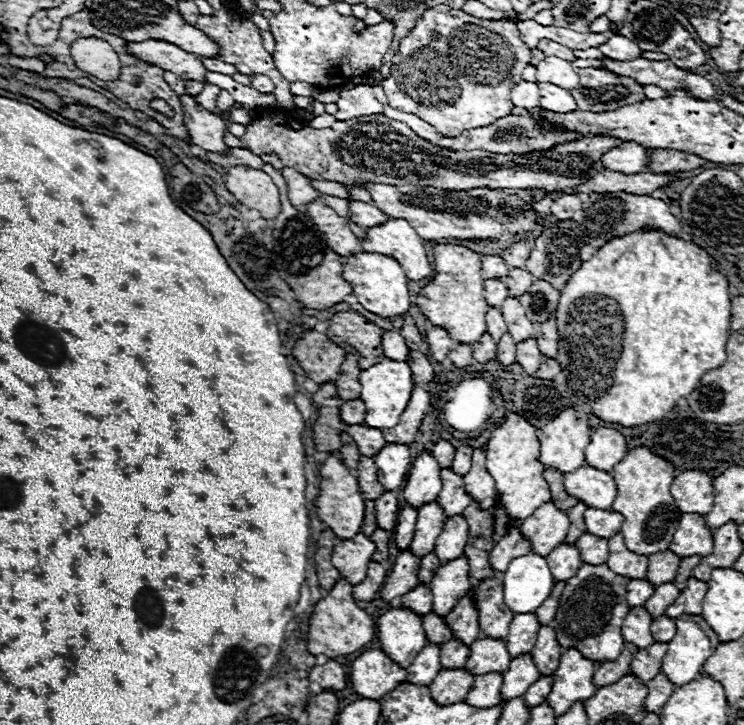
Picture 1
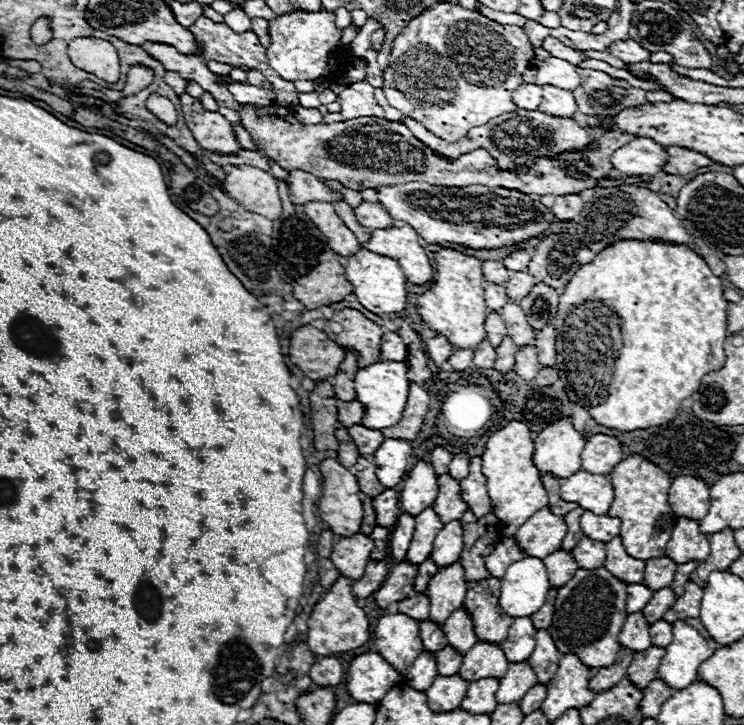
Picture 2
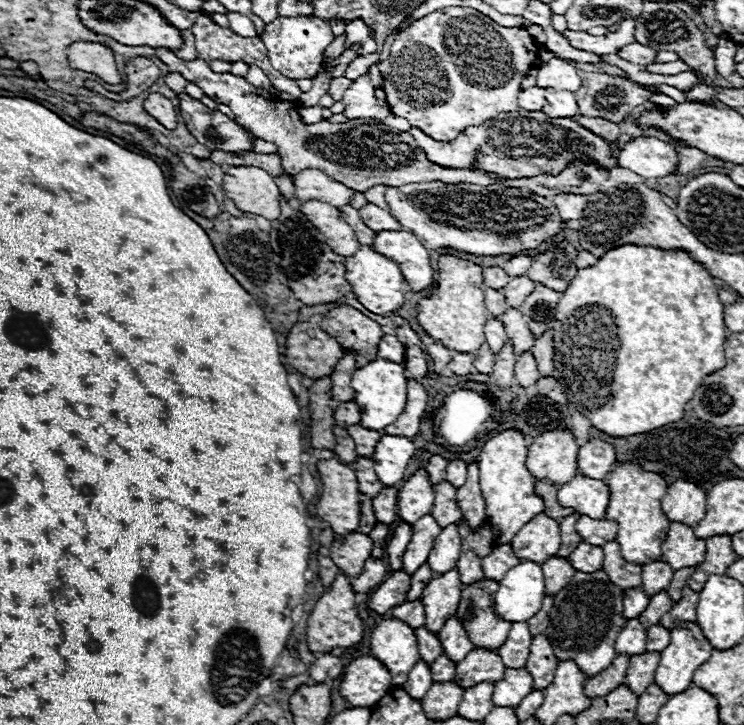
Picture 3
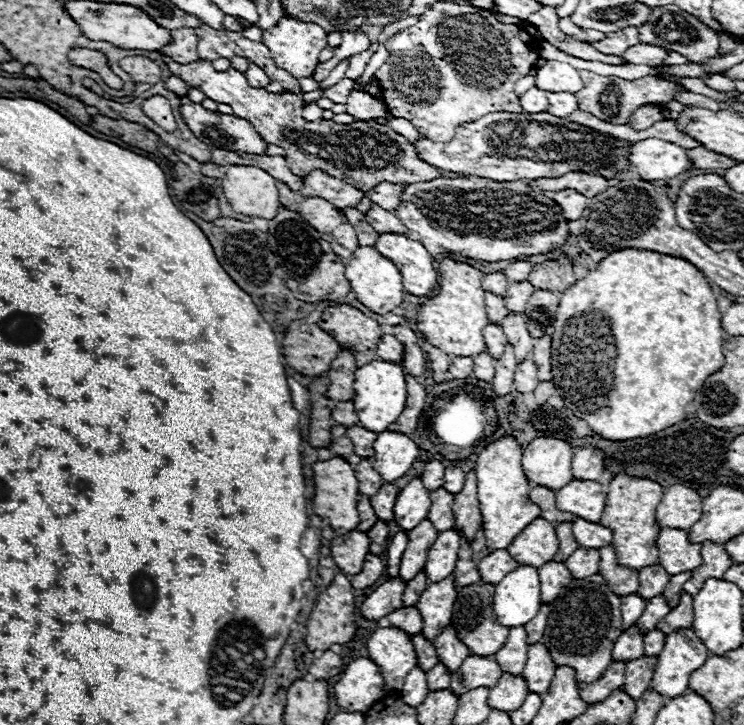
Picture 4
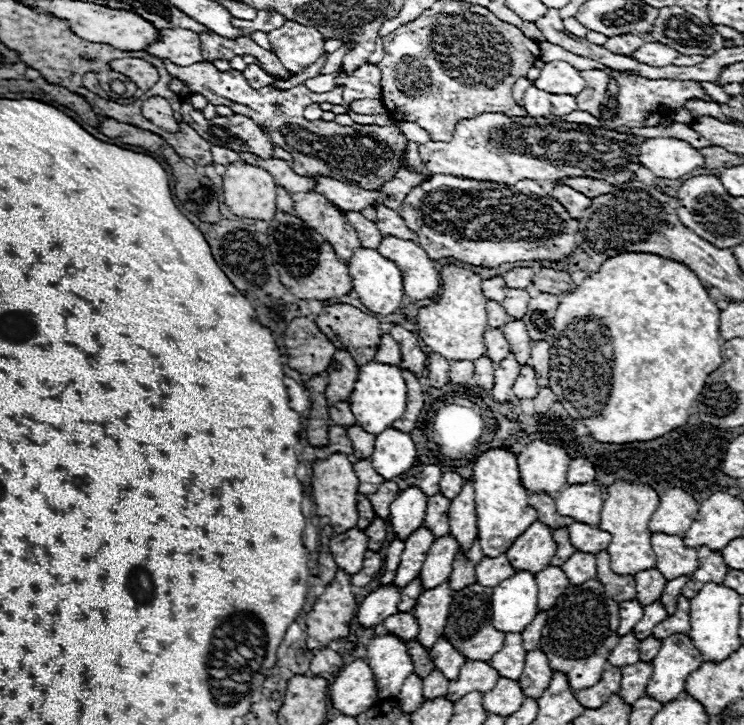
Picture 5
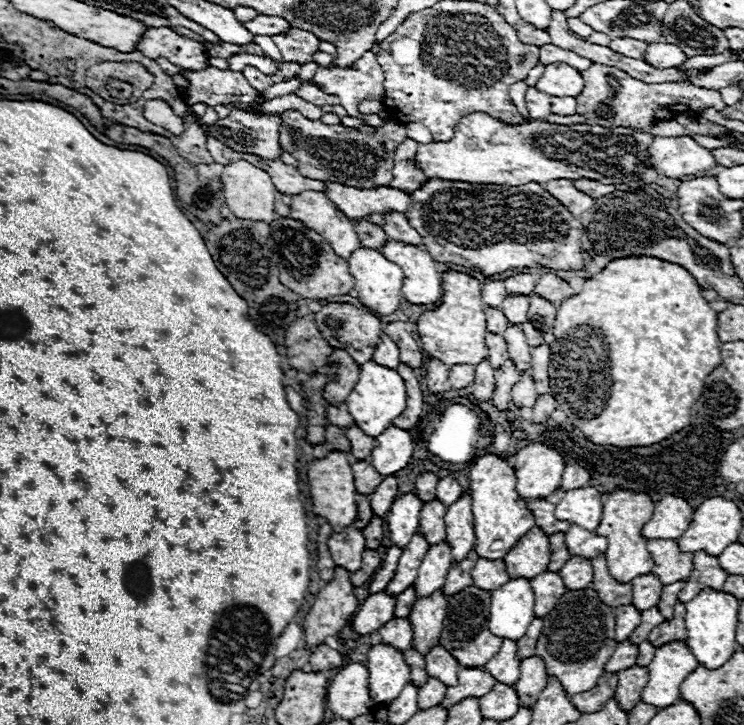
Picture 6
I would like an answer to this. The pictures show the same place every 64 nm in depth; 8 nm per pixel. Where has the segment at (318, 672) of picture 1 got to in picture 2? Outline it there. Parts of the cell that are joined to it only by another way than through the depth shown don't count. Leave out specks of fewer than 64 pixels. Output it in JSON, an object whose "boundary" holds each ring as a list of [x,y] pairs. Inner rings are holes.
{"boundary":[[[326,656],[326,658],[322,658],[320,662],[312,664],[312,668],[310,668],[310,678],[312,678],[312,682],[320,684],[322,688],[338,686],[338,684],[344,680],[344,668],[342,668],[342,664],[338,662],[338,658]]]}

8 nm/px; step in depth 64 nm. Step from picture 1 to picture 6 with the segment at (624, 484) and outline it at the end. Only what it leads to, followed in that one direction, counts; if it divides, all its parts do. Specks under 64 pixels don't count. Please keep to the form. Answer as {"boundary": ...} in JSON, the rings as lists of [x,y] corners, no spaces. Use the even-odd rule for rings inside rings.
{"boundary":[[[616,488],[608,496],[604,496],[602,522],[596,528],[596,532],[608,538],[608,548],[604,554],[608,560],[608,570],[618,582],[632,582],[636,576],[652,572],[654,560],[646,550],[648,540],[642,540],[642,528],[646,520],[650,520],[652,512],[654,512],[654,502],[650,496],[646,496],[646,492],[630,492]]]}

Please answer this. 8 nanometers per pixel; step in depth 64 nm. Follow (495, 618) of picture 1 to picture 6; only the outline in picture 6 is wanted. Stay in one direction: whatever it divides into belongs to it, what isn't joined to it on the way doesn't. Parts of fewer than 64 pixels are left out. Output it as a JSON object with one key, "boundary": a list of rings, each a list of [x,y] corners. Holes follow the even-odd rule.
{"boundary":[[[468,586],[462,592],[448,596],[444,630],[440,634],[440,644],[460,662],[460,666],[484,666],[502,646],[502,638],[494,636],[486,628],[486,620],[490,616],[490,592],[480,590],[476,586]]]}

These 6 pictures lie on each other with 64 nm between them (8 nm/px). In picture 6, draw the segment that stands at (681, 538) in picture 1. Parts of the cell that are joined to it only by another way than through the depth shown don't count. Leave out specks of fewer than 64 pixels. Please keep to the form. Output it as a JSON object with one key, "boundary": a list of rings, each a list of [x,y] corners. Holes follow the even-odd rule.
{"boundary":[[[648,540],[648,552],[654,558],[652,574],[656,574],[664,586],[676,580],[688,580],[694,570],[694,554],[678,552],[676,540]]]}

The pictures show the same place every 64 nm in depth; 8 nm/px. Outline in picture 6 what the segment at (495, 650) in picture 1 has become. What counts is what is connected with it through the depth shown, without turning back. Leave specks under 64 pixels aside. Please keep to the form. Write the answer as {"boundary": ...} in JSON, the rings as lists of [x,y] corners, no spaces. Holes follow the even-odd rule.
{"boundary":[[[460,668],[458,670],[458,686],[450,686],[442,706],[444,708],[452,708],[454,704],[458,704],[460,700],[468,698],[468,696],[484,696],[486,692],[490,692],[490,688],[496,684],[494,676],[490,676],[484,668]]]}

